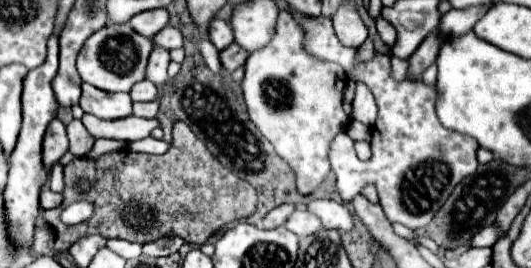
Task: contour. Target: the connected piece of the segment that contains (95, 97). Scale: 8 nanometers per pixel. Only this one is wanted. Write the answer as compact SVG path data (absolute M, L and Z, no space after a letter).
M88 83L82 85L80 106L85 113L101 119L122 119L132 115L132 99L128 93L106 93Z

